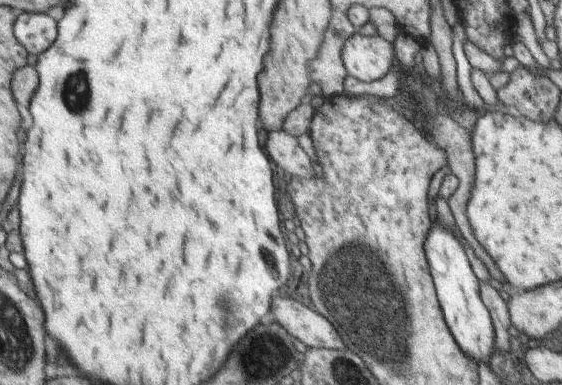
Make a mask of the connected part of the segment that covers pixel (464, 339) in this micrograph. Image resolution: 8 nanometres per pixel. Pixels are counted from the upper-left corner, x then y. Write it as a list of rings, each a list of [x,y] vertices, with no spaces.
[[[437,216],[433,226],[429,226],[428,237],[425,238],[424,254],[428,266],[433,266],[432,282],[437,282],[436,298],[441,298],[440,310],[445,310],[445,321],[449,322],[449,330],[457,334],[457,342],[461,342],[461,350],[473,358],[473,362],[488,362],[493,349],[493,330],[491,313],[485,310],[483,301],[477,298],[477,278],[473,276],[469,262],[461,244],[443,228],[437,226]]]

